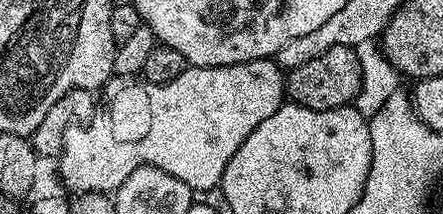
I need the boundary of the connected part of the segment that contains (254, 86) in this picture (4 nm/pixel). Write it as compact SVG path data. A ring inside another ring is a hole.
M258 58L257 60L249 60L241 64L229 64L228 66L188 66L185 72L181 72L181 76L177 76L177 80L169 80L165 84L146 80L112 80L107 83L105 93L107 93L107 99L104 102L102 99L101 105L96 109L90 122L86 125L74 126L65 134L63 151L59 153L57 159L59 174L63 177L64 184L69 189L75 190L76 195L107 194L118 190L121 184L125 184L127 177L137 167L156 166L165 172L169 172L169 176L177 176L177 180L185 183L192 192L202 192L214 190L222 183L227 161L231 159L233 152L237 152L237 148L241 148L241 144L245 144L249 132L253 132L253 128L257 128L257 124L261 124L261 120L269 120L269 116L273 116L273 112L277 112L277 108L284 105L285 71L275 58Z

